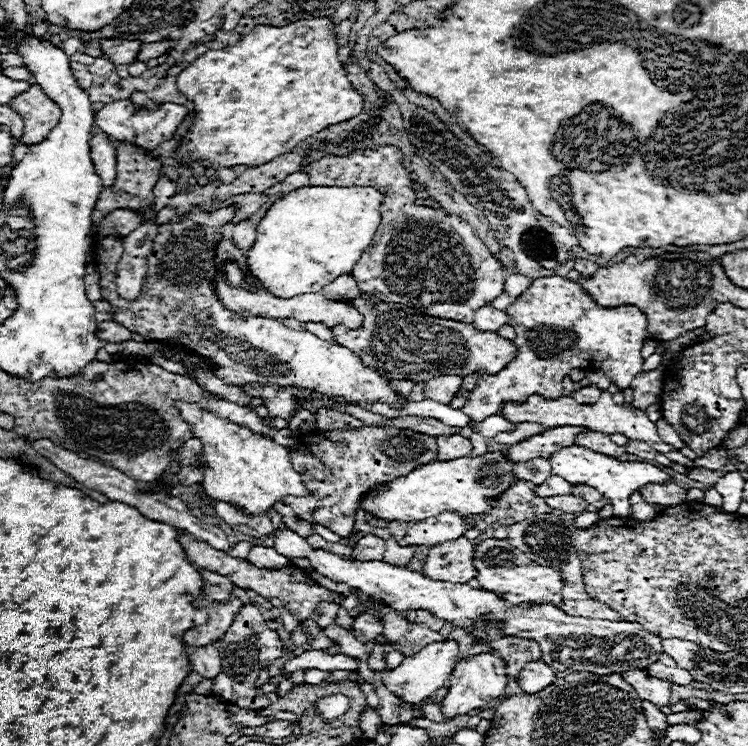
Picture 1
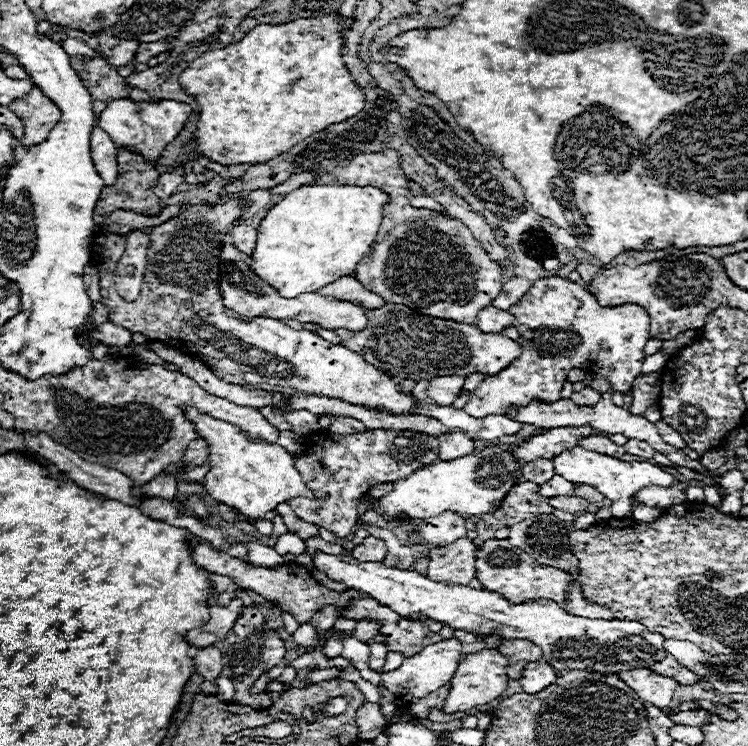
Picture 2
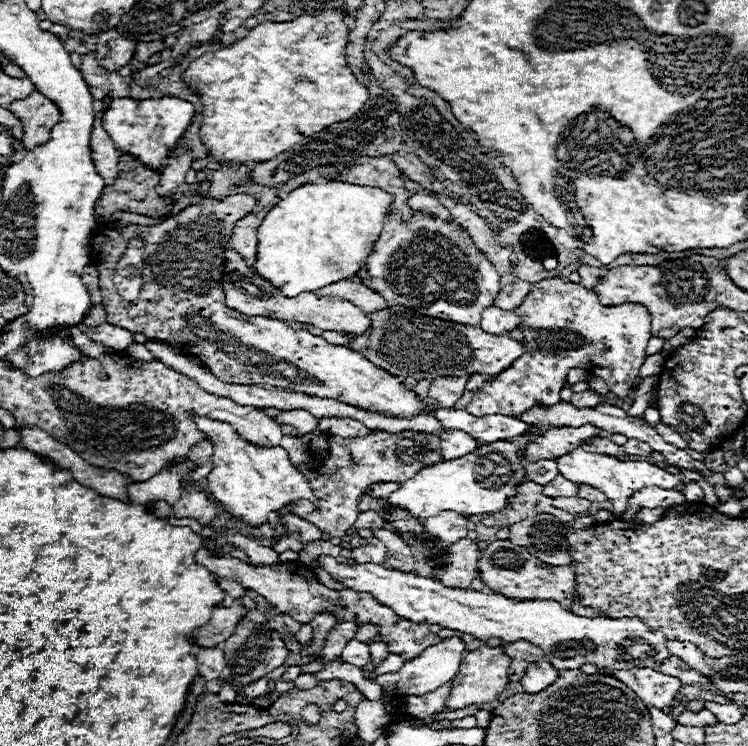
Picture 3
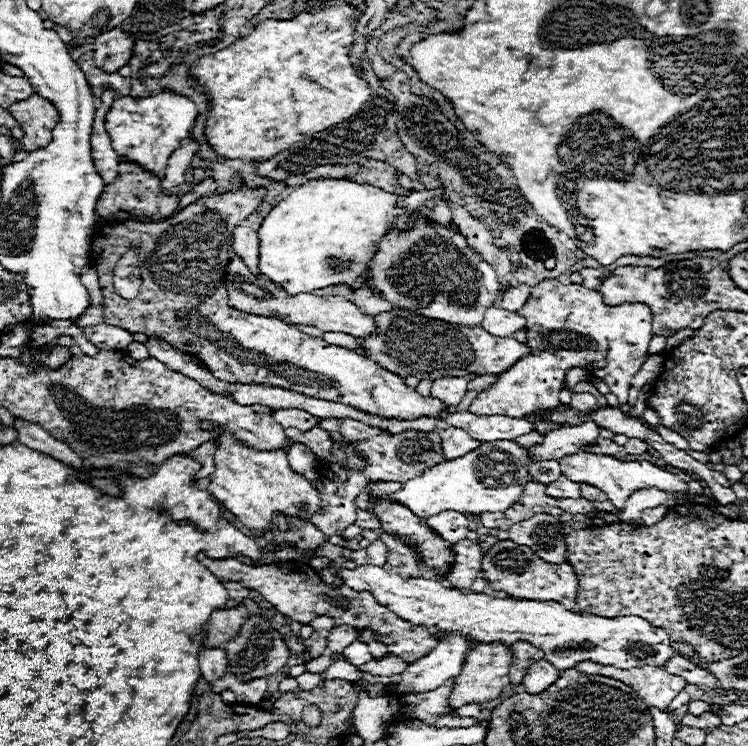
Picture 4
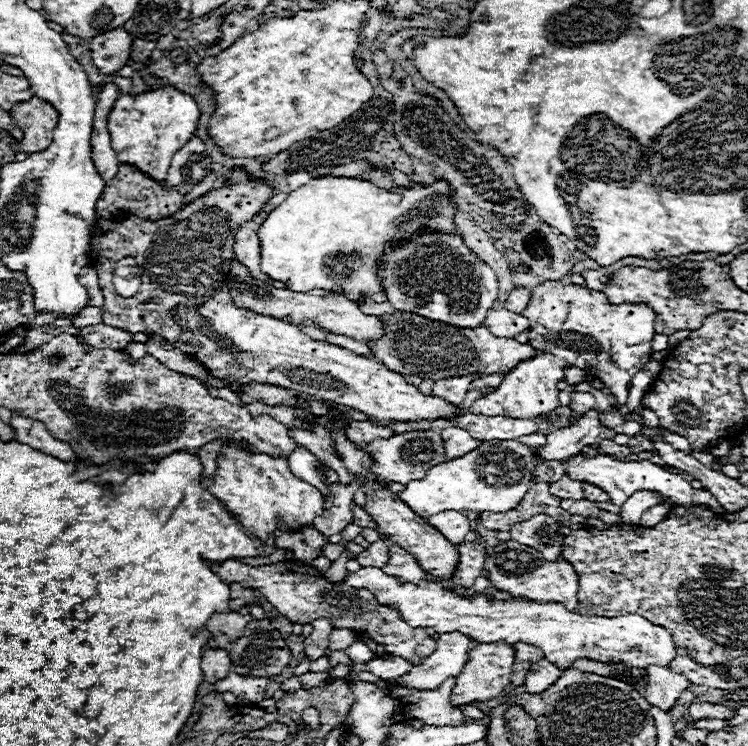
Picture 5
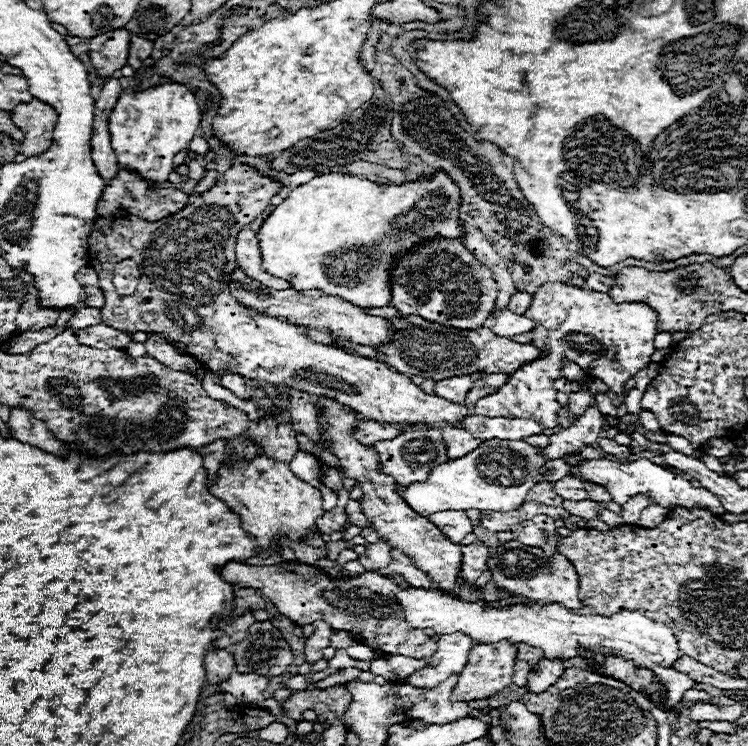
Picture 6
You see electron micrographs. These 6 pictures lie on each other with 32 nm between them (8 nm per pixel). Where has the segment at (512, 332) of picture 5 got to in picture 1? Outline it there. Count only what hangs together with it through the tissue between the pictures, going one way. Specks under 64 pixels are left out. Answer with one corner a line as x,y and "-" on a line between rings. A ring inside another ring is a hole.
486,306
486,308
482,308
482,310
476,312
472,326
478,328
478,330
482,330
482,332
496,332
504,324
508,324
508,320
510,320
510,316
506,312
498,312
496,308

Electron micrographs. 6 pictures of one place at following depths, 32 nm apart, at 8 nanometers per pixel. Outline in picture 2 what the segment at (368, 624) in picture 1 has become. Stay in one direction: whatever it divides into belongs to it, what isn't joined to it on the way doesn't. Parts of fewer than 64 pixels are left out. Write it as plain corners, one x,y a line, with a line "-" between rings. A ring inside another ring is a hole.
360,620
356,622
356,630
354,630
354,638
360,642
370,642
376,634
380,634
380,624
374,624
370,620

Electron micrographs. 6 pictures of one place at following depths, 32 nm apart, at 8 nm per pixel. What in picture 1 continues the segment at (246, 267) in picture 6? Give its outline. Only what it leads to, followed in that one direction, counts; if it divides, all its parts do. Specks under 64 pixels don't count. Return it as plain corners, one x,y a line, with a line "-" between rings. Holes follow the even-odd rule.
244,220
244,222
240,222
240,224
234,226
232,242
240,250
244,250
244,252
248,252
254,246
254,242
256,242
256,228
250,224
250,220

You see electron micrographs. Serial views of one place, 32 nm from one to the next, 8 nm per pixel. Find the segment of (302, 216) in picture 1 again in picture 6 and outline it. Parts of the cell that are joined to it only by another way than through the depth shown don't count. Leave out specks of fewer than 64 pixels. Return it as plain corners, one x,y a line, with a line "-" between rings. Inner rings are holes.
436,170
430,180
420,178
414,182
406,182
406,184
376,184
368,178
360,178
360,176
352,176
352,174
342,174
342,172
324,172
316,178
312,178
310,182
294,188
288,198
282,200
282,204
278,204
274,208
274,212
266,218
266,222
262,224
262,228
258,230
258,240
260,240
260,248
262,248
262,268
268,270
272,276
290,280
294,284
294,290
322,290
328,296
338,296
342,300
348,300
350,304
356,304
358,308
382,308
382,306
390,306
392,304
392,290
390,290
390,270
398,264
400,256
404,256
414,244
422,244
428,242
432,238
460,238
464,240
464,230
458,224
458,216
462,212
462,196
458,190
458,184
444,172
444,170

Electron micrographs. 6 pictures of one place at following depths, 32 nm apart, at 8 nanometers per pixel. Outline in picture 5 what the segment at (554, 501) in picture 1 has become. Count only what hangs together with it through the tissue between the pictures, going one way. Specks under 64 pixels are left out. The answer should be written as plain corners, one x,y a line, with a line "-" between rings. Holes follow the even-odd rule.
562,500
562,508
570,514
578,514
578,516
584,516
586,520
590,518
602,518
604,522
608,520
608,526
614,526
614,524
622,524
622,518
618,514
612,514
612,512
606,512
606,510
600,510
594,502
590,500

